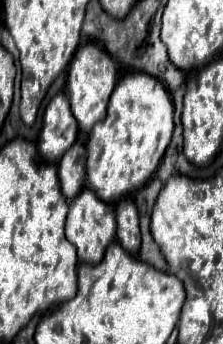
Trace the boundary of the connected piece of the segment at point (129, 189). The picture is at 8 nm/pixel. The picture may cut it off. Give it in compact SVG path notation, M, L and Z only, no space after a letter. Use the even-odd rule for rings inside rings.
M127 73L123 79L119 79L107 107L105 119L101 119L89 135L87 143L87 179L95 193L103 199L109 201L111 205L119 201L121 197L141 189L155 173L157 165L161 163L161 157L171 143L173 135L173 103L169 97L169 91L161 81L147 73Z

